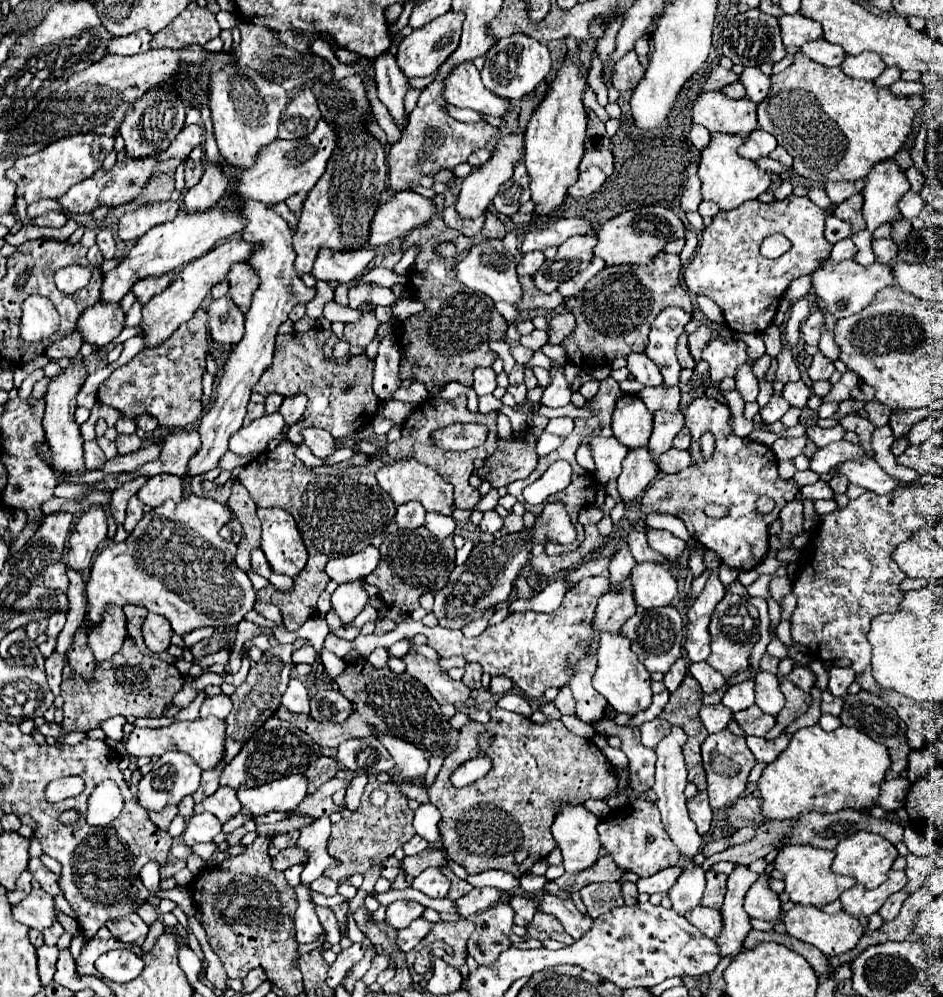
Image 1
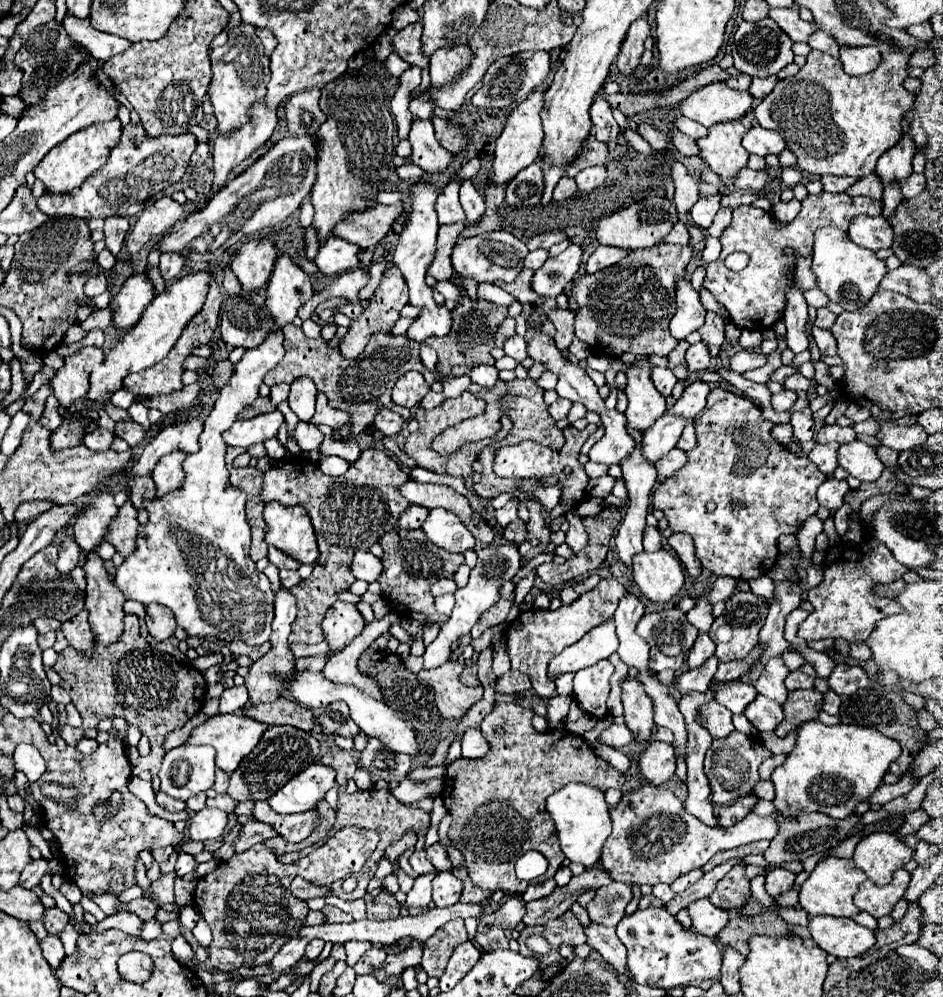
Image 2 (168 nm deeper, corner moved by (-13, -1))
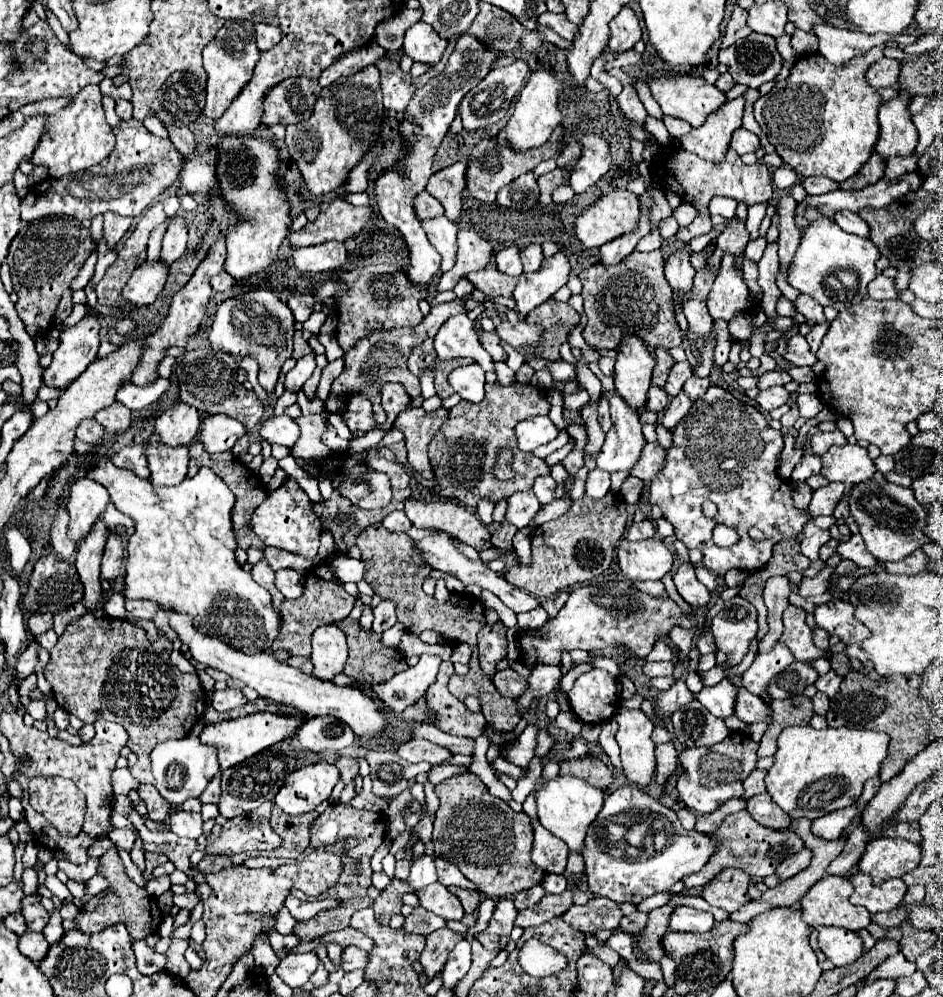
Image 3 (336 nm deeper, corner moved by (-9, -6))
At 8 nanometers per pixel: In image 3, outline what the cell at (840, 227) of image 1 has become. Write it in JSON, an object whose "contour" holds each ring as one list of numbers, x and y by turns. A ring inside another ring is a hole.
{"contour":[[850,210,838,212,838,214,836,214,836,224,838,224,844,232,850,232,850,234,868,238,868,226,866,226,864,220,860,220,860,216,858,216,856,212,850,212]]}

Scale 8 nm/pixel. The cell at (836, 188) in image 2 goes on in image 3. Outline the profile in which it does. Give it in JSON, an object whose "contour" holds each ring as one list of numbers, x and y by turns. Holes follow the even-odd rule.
{"contour":[[804,178,802,186,808,192,808,196,820,196,820,194,826,194,838,188,838,184,828,178]]}

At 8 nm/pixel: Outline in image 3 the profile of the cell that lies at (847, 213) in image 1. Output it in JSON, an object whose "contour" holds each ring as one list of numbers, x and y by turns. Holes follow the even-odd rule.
{"contour":[[872,150,870,158,866,160,866,164,858,170,858,174,854,174,852,178,840,182,840,188,844,190,862,190,864,186,872,184,872,182,878,182,882,176,884,176,884,168,886,168,886,162,884,158]]}

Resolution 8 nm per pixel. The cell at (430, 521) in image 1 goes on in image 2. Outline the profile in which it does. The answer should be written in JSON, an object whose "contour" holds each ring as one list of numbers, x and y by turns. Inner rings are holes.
{"contour":[[432,509,422,529,432,543,438,543,450,553,464,553,474,547,472,533,468,533,464,523,446,509]]}

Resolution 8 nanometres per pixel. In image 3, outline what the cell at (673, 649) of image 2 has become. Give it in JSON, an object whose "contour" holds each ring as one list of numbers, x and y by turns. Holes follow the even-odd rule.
{"contour":[[646,662,642,666,642,672,648,678,656,678,656,676,672,676,674,672,674,662]]}

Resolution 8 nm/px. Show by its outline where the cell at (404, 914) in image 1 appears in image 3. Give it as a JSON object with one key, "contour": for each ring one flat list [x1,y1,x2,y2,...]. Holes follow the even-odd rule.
{"contour":[[422,854,412,858,412,866,410,866,410,876,408,882,412,886,412,890,420,890,420,886,428,886,432,882,436,882,436,866,434,866,434,854]]}

